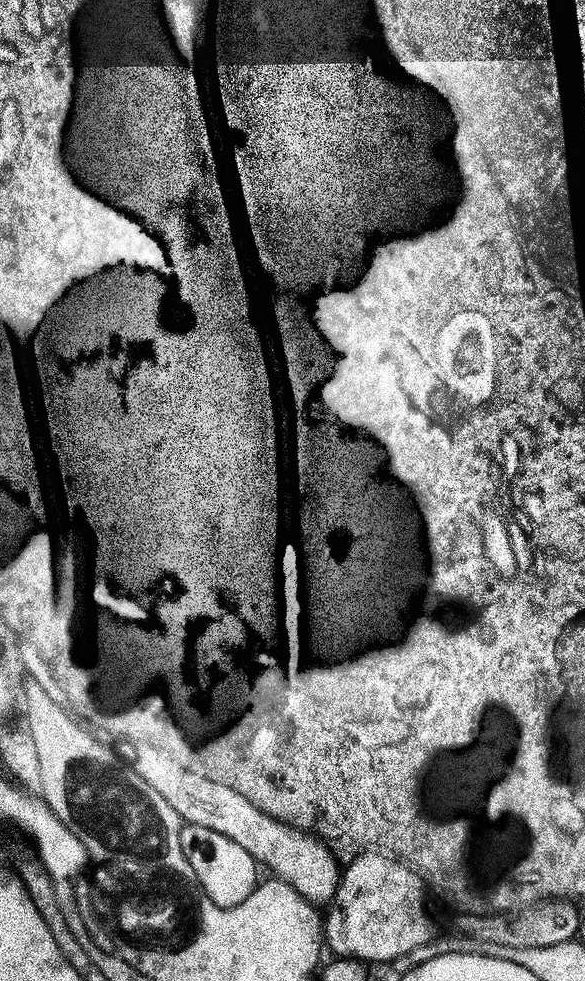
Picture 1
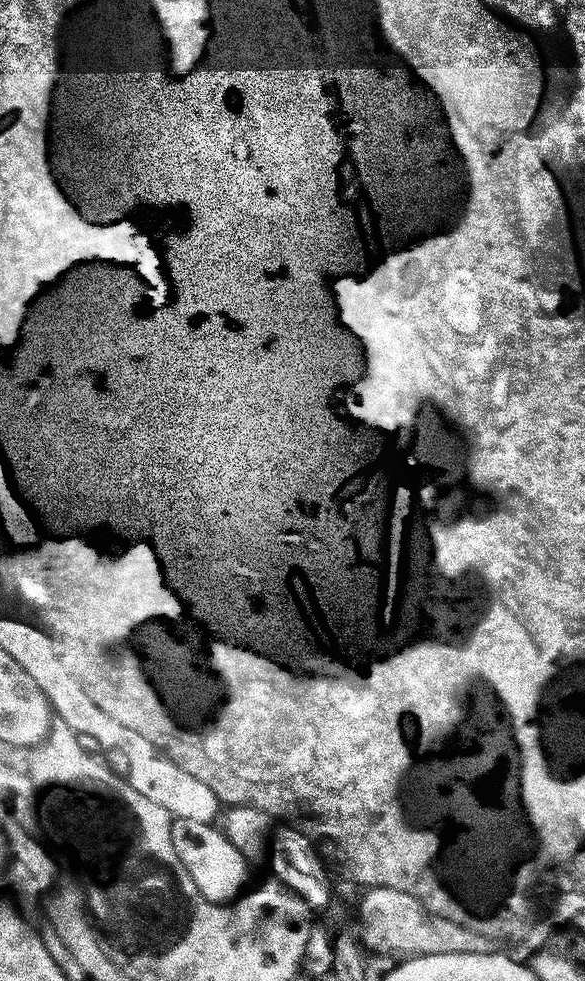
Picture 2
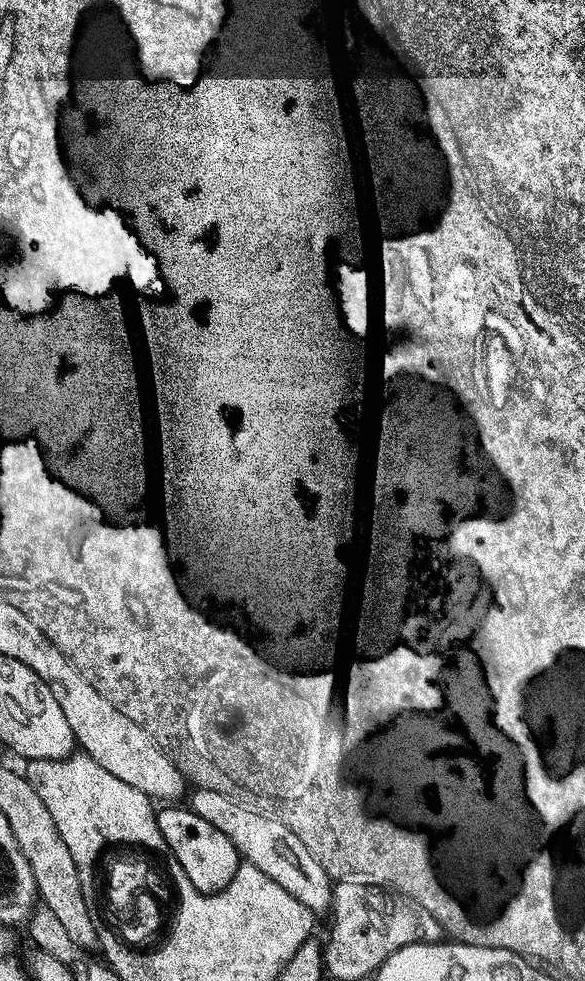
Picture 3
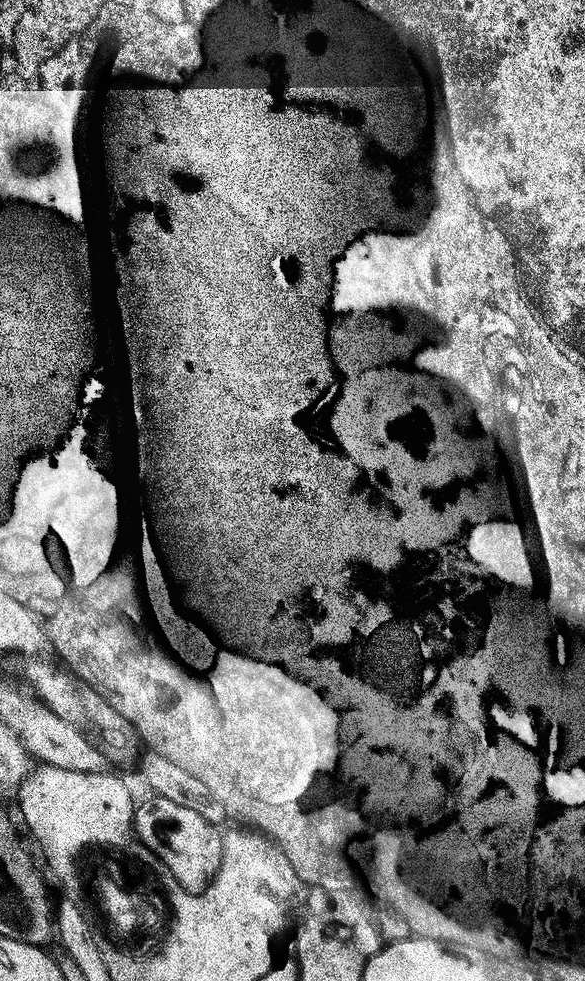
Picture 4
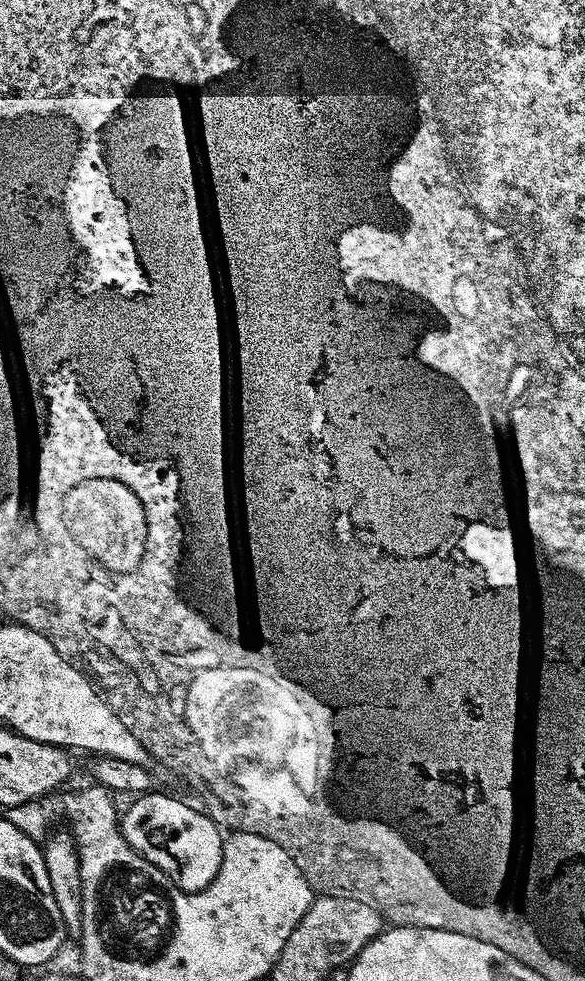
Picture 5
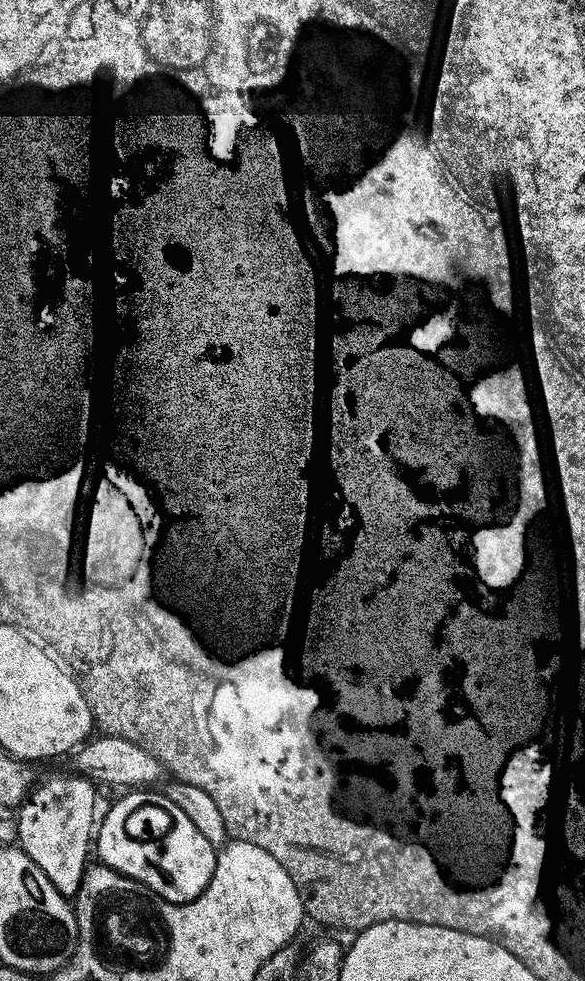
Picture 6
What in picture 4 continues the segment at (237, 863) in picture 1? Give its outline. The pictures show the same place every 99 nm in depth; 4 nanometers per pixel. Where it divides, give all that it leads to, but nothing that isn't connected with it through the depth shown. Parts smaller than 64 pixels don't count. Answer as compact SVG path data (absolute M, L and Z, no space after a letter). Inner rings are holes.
M153 795L151 799L152 804L144 804L141 808L139 805L134 812L134 830L138 839L155 852L166 866L170 866L170 870L175 871L183 888L190 892L207 888L224 863L226 840L220 837L221 829L194 814L194 810L186 810L186 806L166 802L166 798L158 795Z

